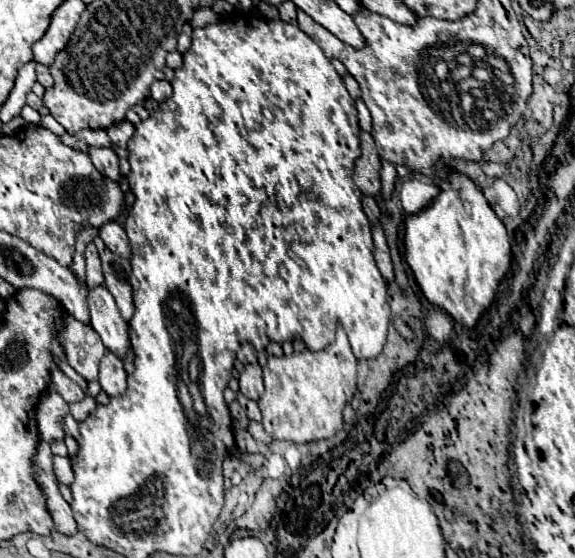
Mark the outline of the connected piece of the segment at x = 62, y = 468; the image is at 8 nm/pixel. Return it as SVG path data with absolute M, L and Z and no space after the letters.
M69 456L53 460L53 472L55 472L55 476L61 484L69 486L69 480L73 480L73 470L71 470L71 464L69 464Z

